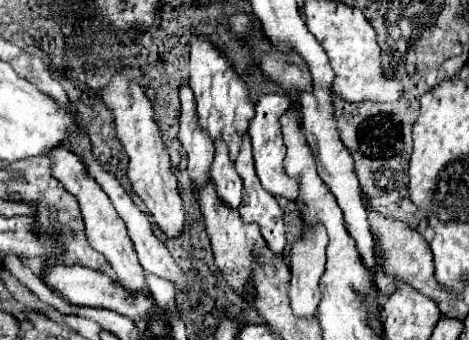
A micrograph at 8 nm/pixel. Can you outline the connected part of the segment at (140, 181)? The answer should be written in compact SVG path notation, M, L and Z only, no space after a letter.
M115 74L111 82L101 90L105 106L111 110L115 120L115 136L127 152L127 178L133 186L133 192L145 202L151 218L167 238L179 238L185 228L185 210L183 200L177 190L177 178L171 172L169 152L161 138L161 130L155 122L155 112L151 100L145 96L137 82L131 82L125 74Z

